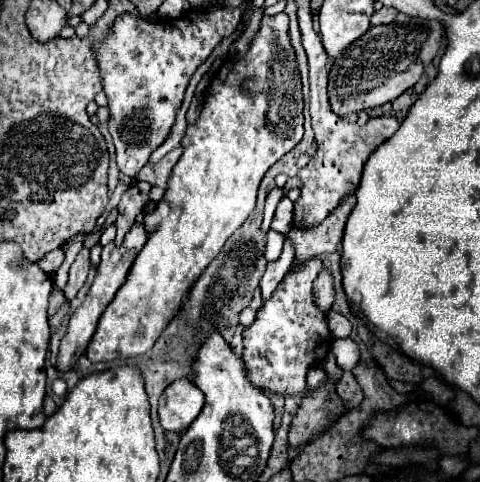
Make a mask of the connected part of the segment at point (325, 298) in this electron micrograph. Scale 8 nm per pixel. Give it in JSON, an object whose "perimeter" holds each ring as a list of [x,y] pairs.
{"perimeter":[[[325,268],[319,274],[319,278],[315,280],[315,284],[313,284],[313,300],[315,300],[319,310],[331,310],[333,296],[335,296],[335,292],[333,292],[333,278],[331,278],[329,270]]]}

